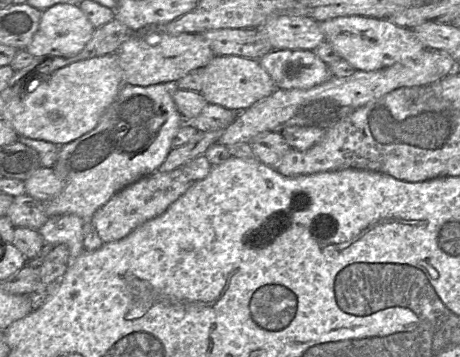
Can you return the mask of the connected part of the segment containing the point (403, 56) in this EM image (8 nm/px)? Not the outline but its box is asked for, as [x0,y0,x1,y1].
[320,16,425,71]

